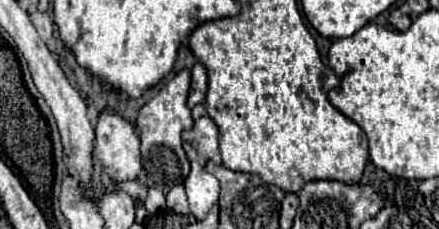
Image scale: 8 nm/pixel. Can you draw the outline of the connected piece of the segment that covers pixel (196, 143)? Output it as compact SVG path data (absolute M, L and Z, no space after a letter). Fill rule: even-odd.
M208 116L198 118L190 130L184 130L182 132L182 140L190 142L200 158L212 160L212 162L220 164L218 128L216 128L216 124Z

